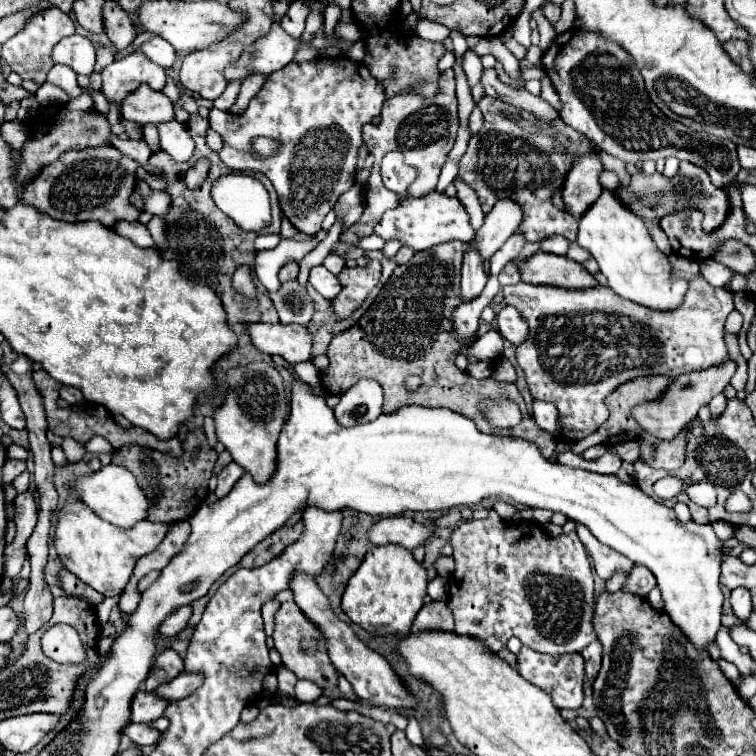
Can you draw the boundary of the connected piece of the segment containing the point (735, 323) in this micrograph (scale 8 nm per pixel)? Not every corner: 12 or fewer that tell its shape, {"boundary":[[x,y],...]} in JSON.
{"boundary":[[732,311],[726,319],[726,333],[740,335],[742,315]]}

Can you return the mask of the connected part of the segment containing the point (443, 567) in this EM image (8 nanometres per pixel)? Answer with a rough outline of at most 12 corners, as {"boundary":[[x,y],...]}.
{"boundary":[[441,556],[435,562],[438,575],[450,577],[455,569],[452,556]]}

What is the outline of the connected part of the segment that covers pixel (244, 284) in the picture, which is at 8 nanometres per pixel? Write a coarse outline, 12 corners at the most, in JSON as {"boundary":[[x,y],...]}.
{"boundary":[[248,267],[234,273],[234,289],[246,297],[256,295]]}

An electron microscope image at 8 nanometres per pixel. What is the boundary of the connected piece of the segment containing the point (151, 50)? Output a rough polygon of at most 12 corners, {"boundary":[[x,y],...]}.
{"boundary":[[152,37],[140,45],[150,61],[160,61],[170,69],[176,61],[174,47],[162,37]]}

